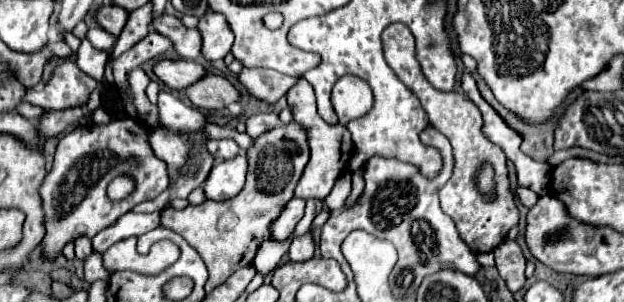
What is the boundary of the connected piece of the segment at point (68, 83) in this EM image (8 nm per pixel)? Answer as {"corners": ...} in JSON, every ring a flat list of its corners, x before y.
{"corners":[[68,57,58,65,46,85,26,89,24,101,30,105,48,109,68,109,68,107,86,107,90,93,100,89,100,81,86,75,78,69,76,59]]}

